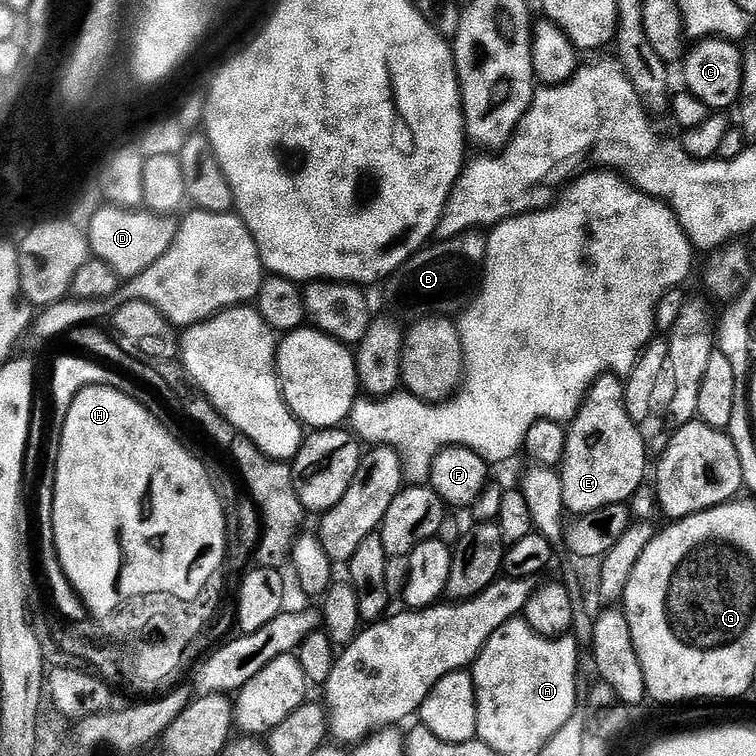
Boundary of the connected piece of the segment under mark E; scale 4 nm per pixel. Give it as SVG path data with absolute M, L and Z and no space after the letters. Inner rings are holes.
M601 374L592 381L585 391L580 407L567 425L564 459L558 468L560 489L565 509L572 514L601 511L611 504L623 504L631 501L635 492L645 483L644 475L649 475L648 448L644 445L641 429L630 418L624 405L625 381L616 374Z

